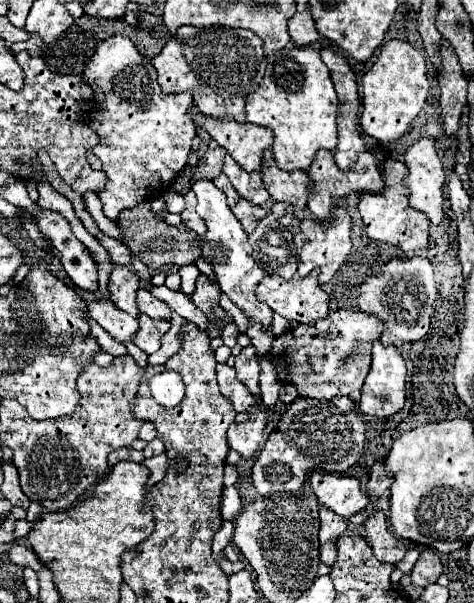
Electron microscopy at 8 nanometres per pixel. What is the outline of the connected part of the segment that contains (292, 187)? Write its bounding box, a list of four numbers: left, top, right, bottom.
[261,150,313,210]

